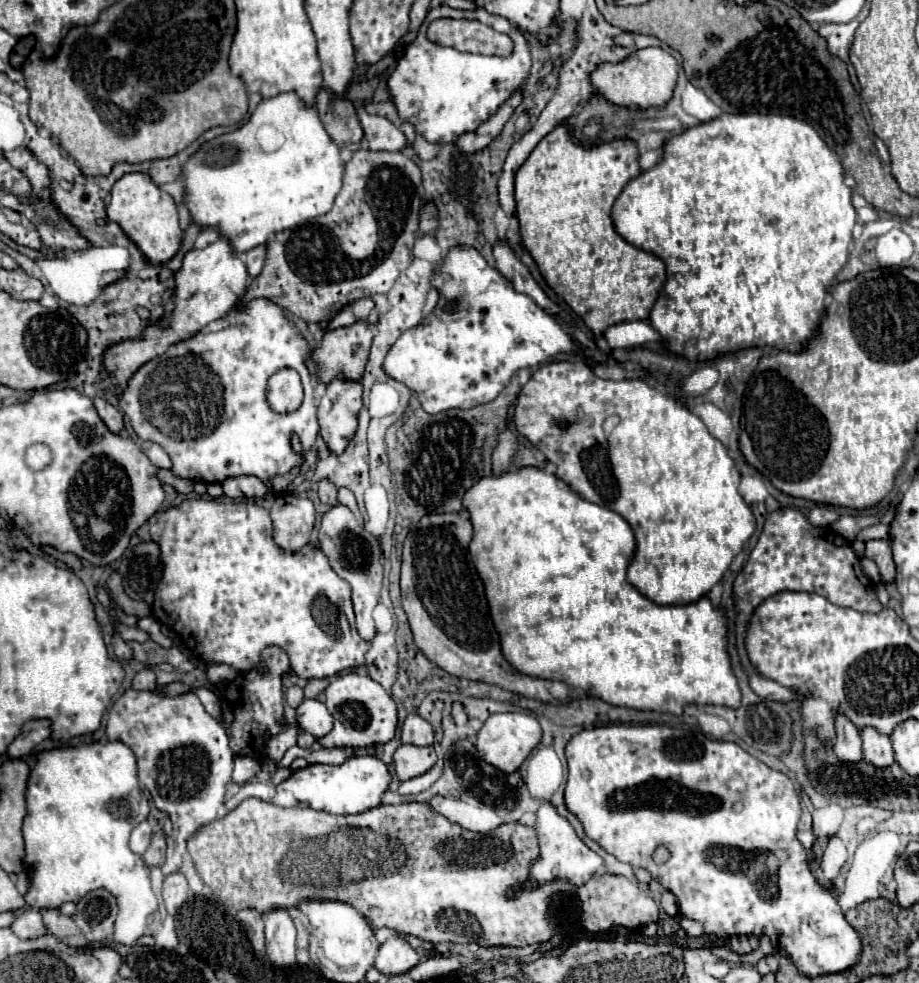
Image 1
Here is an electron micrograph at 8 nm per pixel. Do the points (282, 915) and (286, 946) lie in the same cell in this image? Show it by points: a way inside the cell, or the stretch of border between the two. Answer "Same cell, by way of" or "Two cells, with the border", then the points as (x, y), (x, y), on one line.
Same cell, by way of (282, 931)

